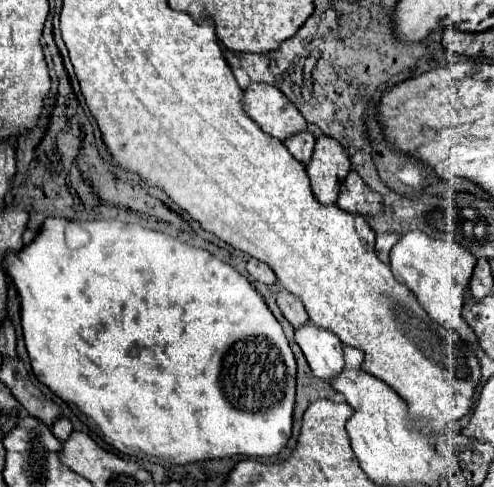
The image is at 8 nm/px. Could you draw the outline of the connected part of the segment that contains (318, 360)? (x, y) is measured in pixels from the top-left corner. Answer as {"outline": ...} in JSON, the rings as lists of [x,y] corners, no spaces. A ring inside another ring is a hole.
{"outline":[[[306,323],[296,329],[296,343],[302,347],[306,361],[318,379],[332,381],[344,369],[342,343],[334,333],[324,331],[314,323]]]}

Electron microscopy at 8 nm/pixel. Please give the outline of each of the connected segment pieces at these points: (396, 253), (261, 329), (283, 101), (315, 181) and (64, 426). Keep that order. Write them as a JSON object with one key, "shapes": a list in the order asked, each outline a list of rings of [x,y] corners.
{"shapes":[[[[410,231],[402,235],[390,253],[390,267],[394,277],[418,297],[422,309],[430,315],[432,321],[458,333],[460,339],[466,341],[470,347],[476,345],[478,339],[472,327],[468,327],[468,323],[464,321],[462,307],[474,265],[476,265],[476,257],[472,257],[458,243],[432,239],[420,231]]],[[[48,217],[30,245],[4,257],[4,269],[12,277],[20,295],[22,331],[36,379],[62,401],[66,401],[74,415],[86,423],[90,431],[94,431],[108,445],[116,447],[120,453],[160,465],[180,465],[232,455],[272,457],[278,455],[280,449],[288,443],[296,393],[296,359],[280,323],[264,303],[262,295],[232,265],[220,261],[204,249],[196,249],[178,241],[176,237],[168,237],[166,233],[152,231],[136,223],[130,225],[106,219],[68,221]]],[[[250,83],[244,91],[246,113],[272,137],[286,141],[292,135],[306,131],[306,121],[300,111],[272,85]]],[[[320,135],[316,139],[314,155],[306,171],[316,199],[324,205],[336,205],[340,187],[350,171],[348,155],[340,143],[326,135]]],[[[60,417],[60,419],[52,425],[52,433],[56,435],[56,439],[66,441],[66,439],[68,439],[68,435],[72,433],[72,423],[70,423],[66,417]]]]}

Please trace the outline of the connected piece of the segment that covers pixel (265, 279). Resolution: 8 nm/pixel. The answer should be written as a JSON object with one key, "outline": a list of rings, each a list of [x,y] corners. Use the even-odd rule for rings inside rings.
{"outline":[[[248,259],[248,267],[246,269],[260,283],[266,283],[266,285],[274,285],[276,283],[274,271],[268,265],[264,265],[262,261],[258,261],[258,259]]]}

